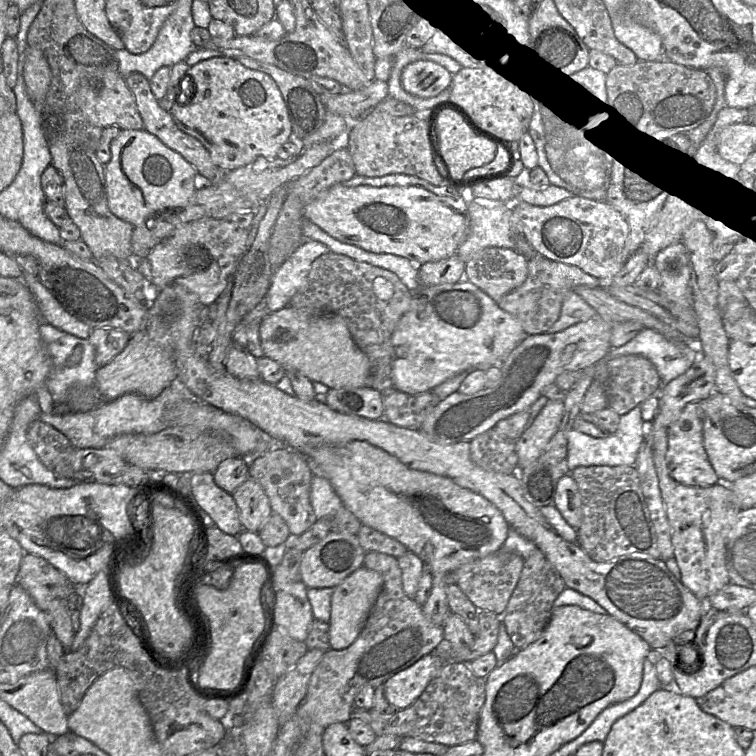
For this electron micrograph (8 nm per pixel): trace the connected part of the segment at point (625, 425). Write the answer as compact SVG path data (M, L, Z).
M641 404L620 416L616 432L596 438L571 429L567 435L567 463L569 471L580 466L634 466L642 444L647 439L648 424L642 419Z

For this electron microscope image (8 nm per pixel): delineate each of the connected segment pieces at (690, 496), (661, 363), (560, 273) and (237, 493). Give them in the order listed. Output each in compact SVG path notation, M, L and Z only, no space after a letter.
M668 429L649 434L659 487L670 525L673 559L680 570L679 581L699 600L705 601L730 583L726 569L727 536L742 511L732 503L728 483L719 481L710 487L691 487L675 481L667 464Z
M643 329L619 348L611 347L603 361L609 362L626 355L639 355L651 361L661 379L661 387L684 374L696 359L705 357L702 352L695 352L686 343L672 342L652 329Z
M539 255L528 257L528 274L525 282L505 295L497 304L515 317L527 335L545 334L558 320L565 296L579 286L603 287L604 283L580 268L552 261Z
M247 478L233 493L243 530L258 532L272 515L269 499L261 485Z

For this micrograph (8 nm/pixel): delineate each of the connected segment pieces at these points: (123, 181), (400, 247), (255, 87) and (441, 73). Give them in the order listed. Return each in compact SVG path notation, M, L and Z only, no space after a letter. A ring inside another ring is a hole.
M121 130L110 144L111 159L104 166L108 208L133 227L164 211L184 208L198 185L195 168L156 136L141 130Z
M390 174L383 177L364 177L354 175L350 180L333 185L328 190L320 194L317 198L311 201L303 211L305 220L309 220L317 225L325 233L332 238L349 245L359 247L365 251L375 254L392 254L409 259L414 266L423 265L428 262L437 262L448 259L456 255L458 248L464 242L469 234L469 217L468 217L468 203L470 199L468 192L464 190L455 189L449 185L435 186L429 182L415 176L408 176L404 174Z
M218 56L213 57L204 61L200 61L197 64L189 67L186 71L186 76L189 76L191 80L189 80L189 84L186 87L187 90L193 89L193 93L191 97L184 97L182 95L178 95L177 101L175 105L170 110L170 114L177 125L177 127L185 134L197 139L203 147L207 150L211 161L217 167L217 169L222 172L222 174L233 171L240 167L244 167L259 158L264 158L266 160L273 160L277 157L277 151L282 144L287 142L290 139L292 128L291 122L289 119L288 110L286 104L283 100L282 94L271 76L265 74L260 71L249 69L242 64L240 64L236 59L225 57L225 56Z
M419 60L404 67L401 85L407 93L427 99L450 87L452 79L453 74L443 66L432 61Z

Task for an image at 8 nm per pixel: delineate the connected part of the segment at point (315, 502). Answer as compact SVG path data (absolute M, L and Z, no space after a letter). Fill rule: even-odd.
M321 476L311 479L310 503L317 519L331 519L343 505L331 483Z

